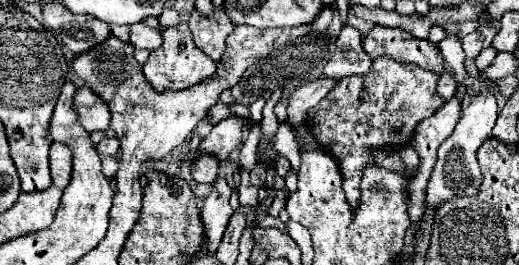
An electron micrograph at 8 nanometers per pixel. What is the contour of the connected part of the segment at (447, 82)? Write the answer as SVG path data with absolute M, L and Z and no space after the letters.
M442 74L440 76L440 82L438 82L438 94L444 98L444 100L448 100L448 98L452 98L454 94L456 94L456 88L458 88L458 84L456 84L456 80L452 78L452 74Z

